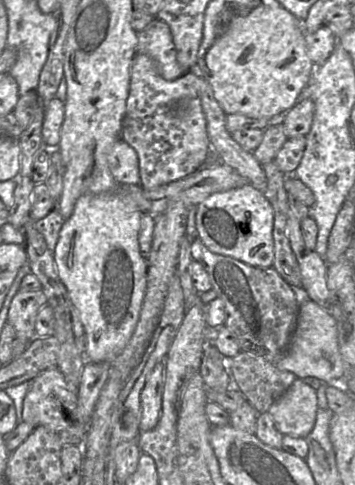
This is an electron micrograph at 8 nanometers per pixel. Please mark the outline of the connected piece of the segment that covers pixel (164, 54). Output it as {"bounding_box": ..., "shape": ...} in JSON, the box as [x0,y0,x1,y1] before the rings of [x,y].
{"bounding_box":[137,17,186,81],"shape":[[[154,17],[145,29],[137,33],[137,37],[137,53],[151,57],[165,80],[173,81],[186,72],[177,61],[177,51],[167,23]]]}

